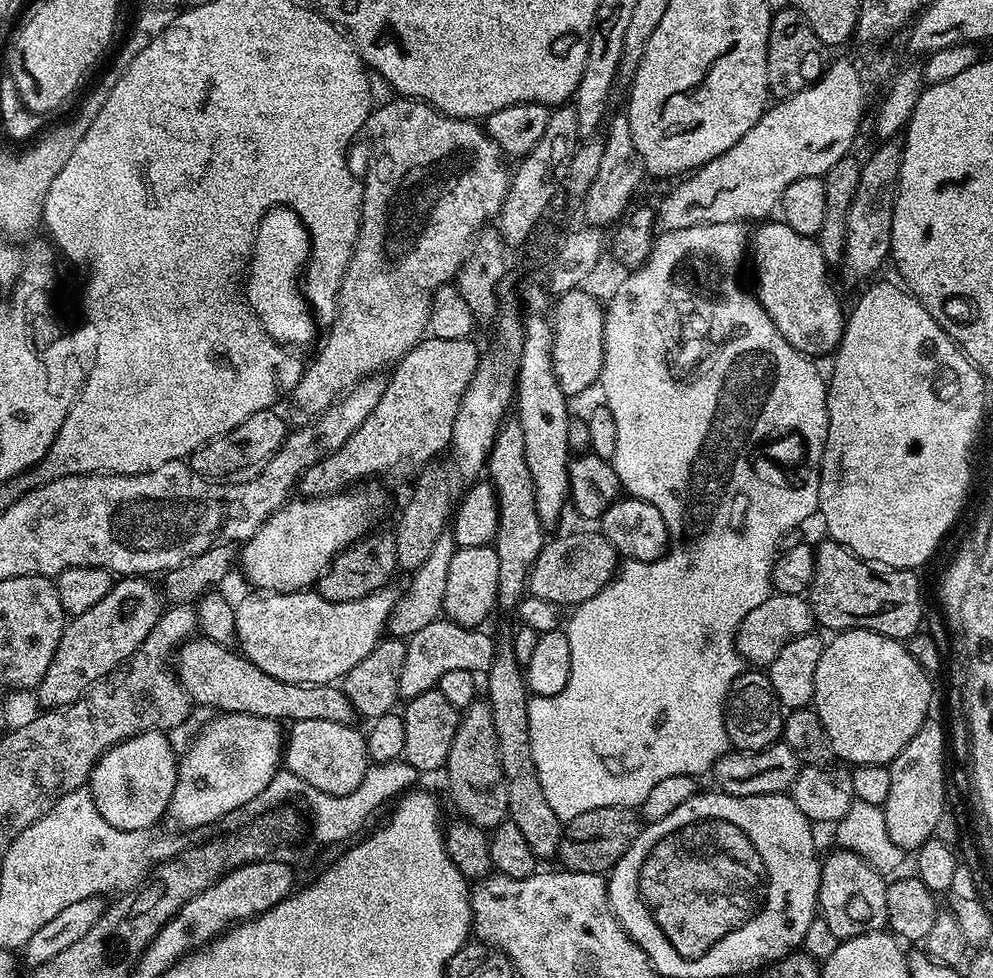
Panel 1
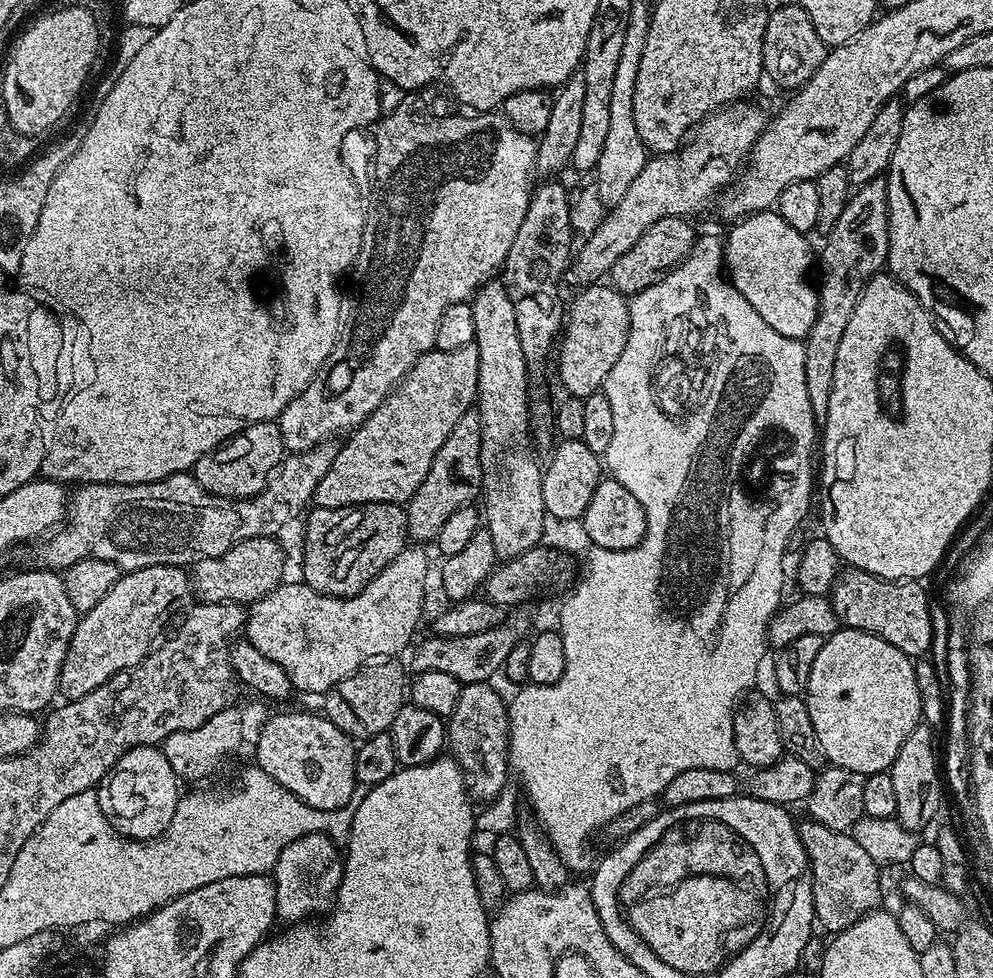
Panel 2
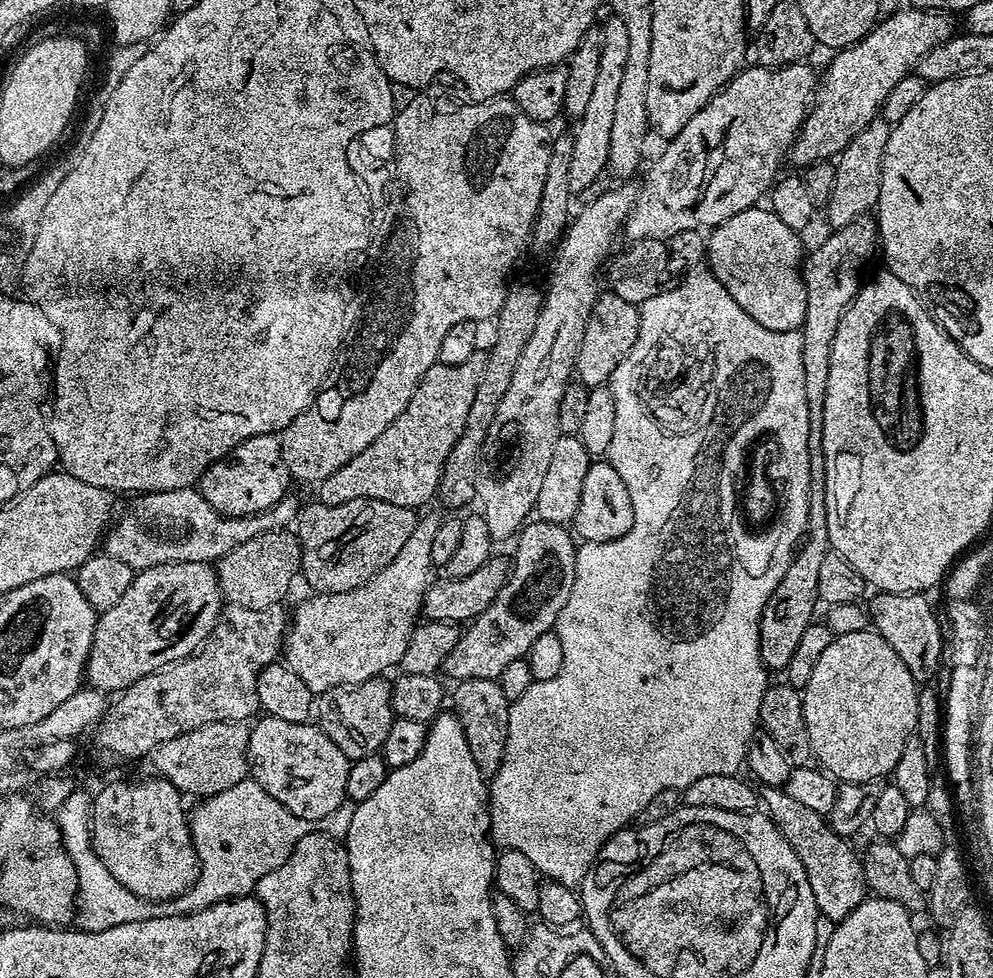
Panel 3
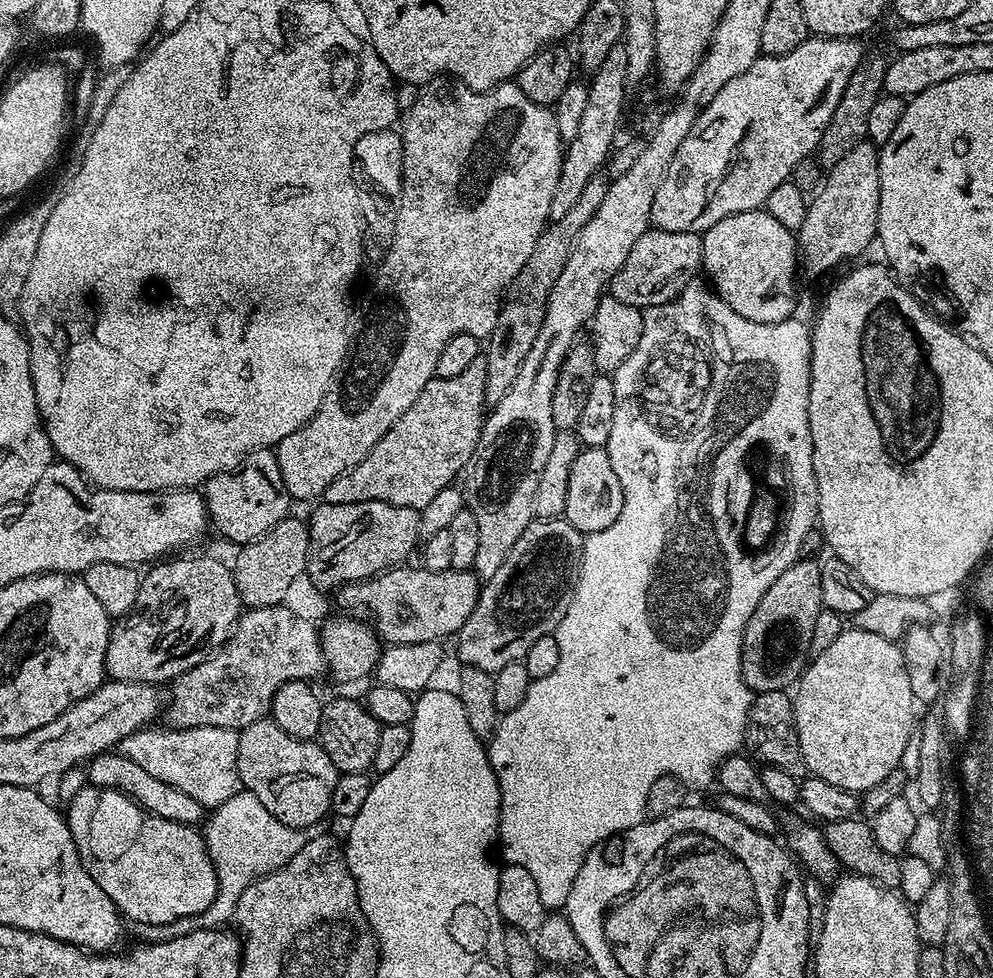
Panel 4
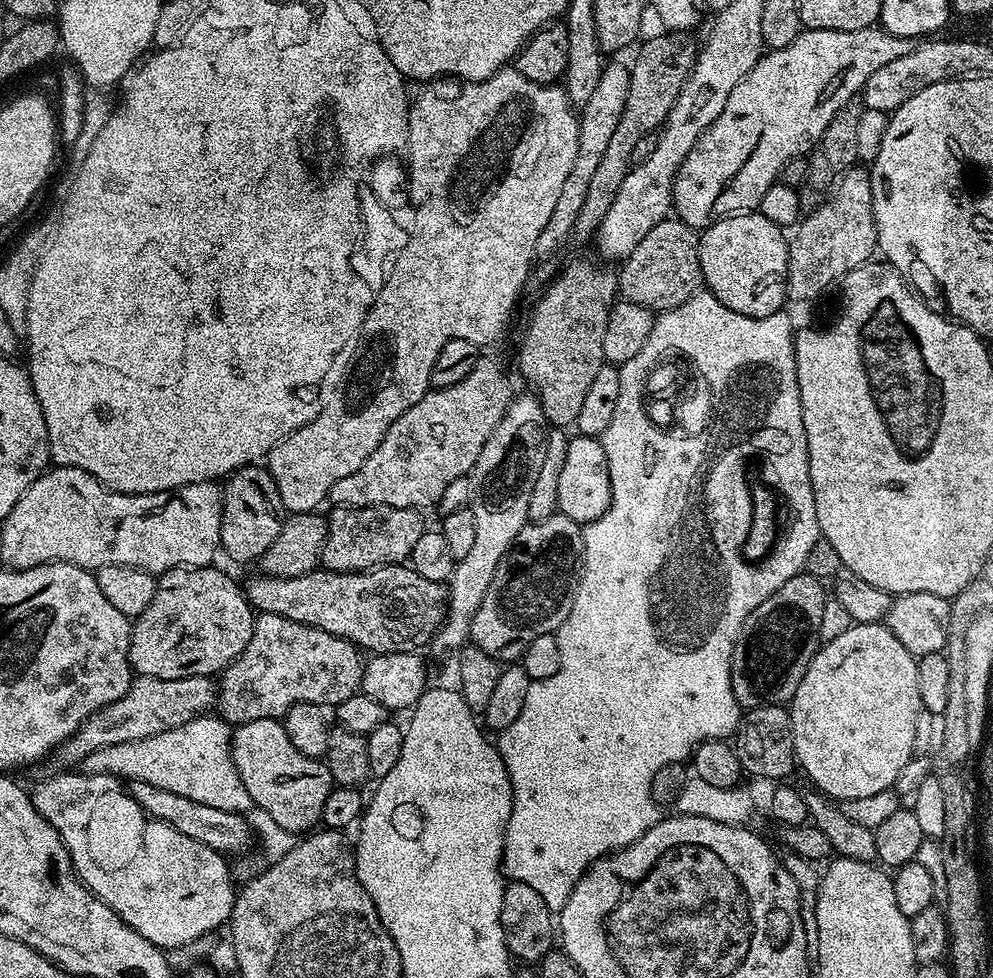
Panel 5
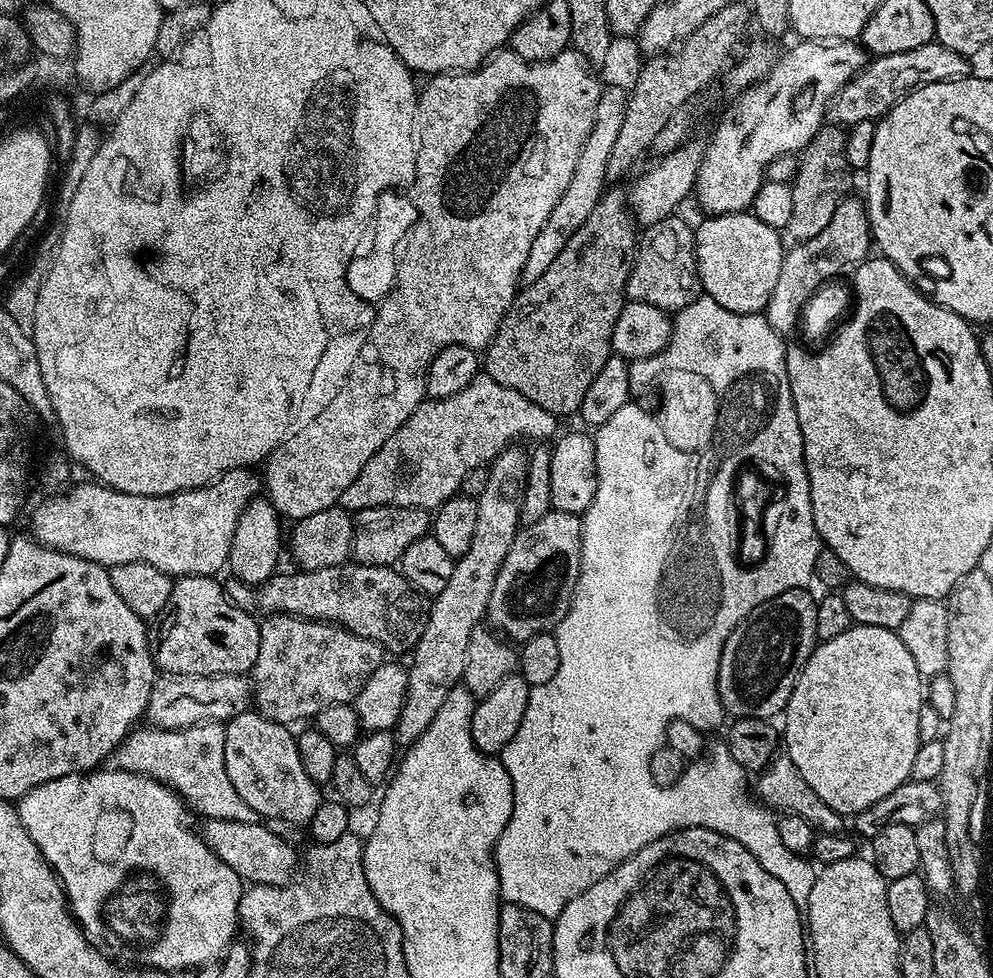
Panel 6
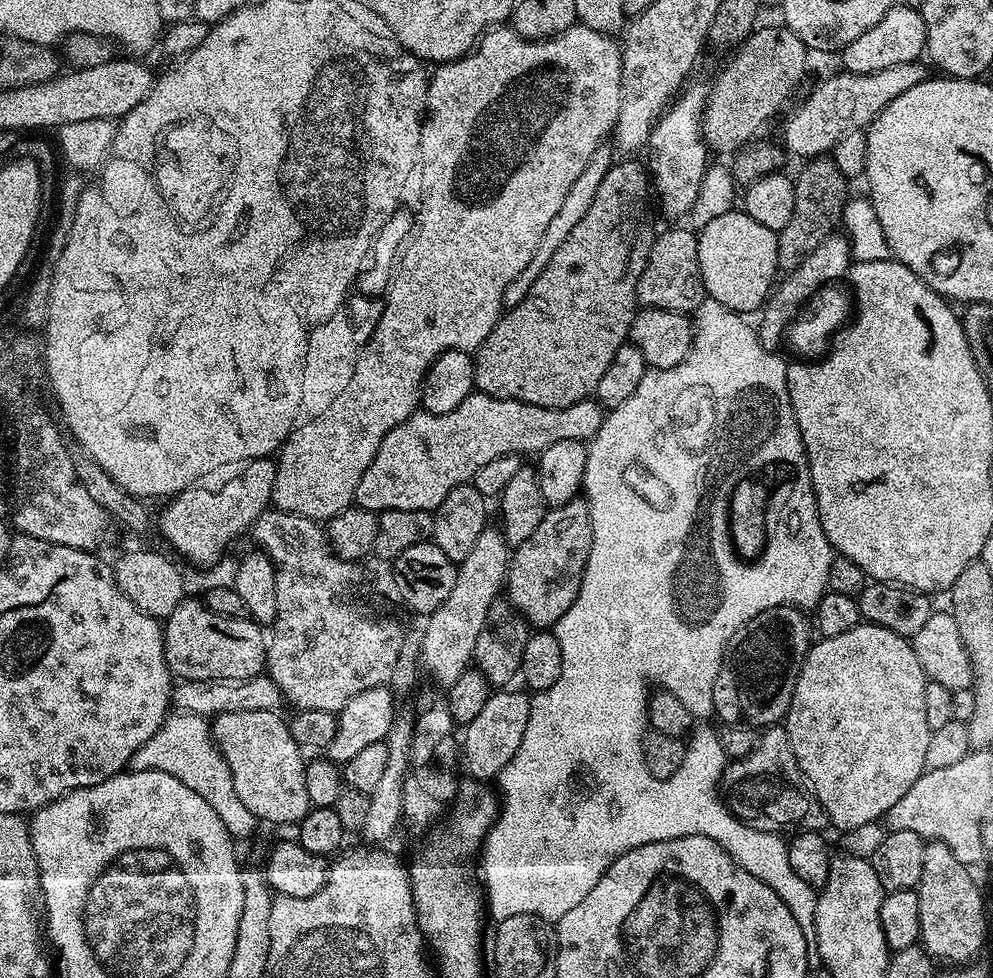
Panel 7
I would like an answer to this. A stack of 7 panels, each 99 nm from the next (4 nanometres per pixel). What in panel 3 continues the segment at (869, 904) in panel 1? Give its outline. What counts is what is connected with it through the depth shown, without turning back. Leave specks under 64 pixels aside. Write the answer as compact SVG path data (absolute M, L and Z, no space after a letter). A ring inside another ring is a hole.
M761 787L758 800L761 805L765 804L766 815L774 822L774 826L778 826L786 842L790 842L794 854L798 854L806 870L810 890L814 890L817 913L831 922L845 920L866 899L864 862L858 852L848 845L851 843L845 837L832 829L832 825L825 816L818 814L818 810L809 810L805 804L790 798L783 788Z

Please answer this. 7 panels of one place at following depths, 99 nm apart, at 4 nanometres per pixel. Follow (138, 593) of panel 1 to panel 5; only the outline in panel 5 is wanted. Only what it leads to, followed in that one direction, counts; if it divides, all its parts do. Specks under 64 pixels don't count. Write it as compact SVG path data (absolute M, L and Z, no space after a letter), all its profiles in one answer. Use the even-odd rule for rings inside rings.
M216 566L206 568L171 568L168 572L159 573L158 587L154 598L150 598L150 606L146 606L146 610L142 615L135 617L132 625L132 637L130 638L130 650L128 651L128 661L136 676L149 676L150 678L162 679L180 679L190 678L191 676L215 677L228 667L231 660L237 660L242 654L242 650L246 650L246 646L252 637L252 626L254 623L254 609L244 597L244 589L239 583L235 584L230 577L224 572L219 572Z

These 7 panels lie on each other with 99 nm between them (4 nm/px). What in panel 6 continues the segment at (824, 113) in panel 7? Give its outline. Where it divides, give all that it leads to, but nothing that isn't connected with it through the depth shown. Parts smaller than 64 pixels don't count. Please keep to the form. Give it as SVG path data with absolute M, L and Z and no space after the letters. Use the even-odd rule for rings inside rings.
M935 42L918 46L918 50L902 50L902 54L886 54L869 59L864 69L850 78L842 90L838 90L828 106L827 119L839 126L851 126L867 120L879 121L880 117L885 116L902 97L911 94L915 88L934 82L963 80L970 72L968 64L969 61L962 54L946 50L946 46Z

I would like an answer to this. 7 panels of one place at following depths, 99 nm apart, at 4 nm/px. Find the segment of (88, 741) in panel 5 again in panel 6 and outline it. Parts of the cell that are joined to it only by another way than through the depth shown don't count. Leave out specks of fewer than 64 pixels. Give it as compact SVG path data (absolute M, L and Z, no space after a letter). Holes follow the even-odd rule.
M245 675L162 676L152 687L146 720L151 727L168 731L185 730L208 721L227 722L249 711L251 681Z

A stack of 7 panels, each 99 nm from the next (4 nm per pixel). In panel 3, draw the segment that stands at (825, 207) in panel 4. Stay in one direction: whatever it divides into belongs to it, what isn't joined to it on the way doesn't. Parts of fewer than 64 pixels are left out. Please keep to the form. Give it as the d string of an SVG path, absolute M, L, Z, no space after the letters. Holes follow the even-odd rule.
M877 118L871 120L850 143L840 152L835 161L836 177L834 190L830 194L826 211L833 229L850 226L859 216L871 213L878 202L880 179L882 178L882 158L886 150L886 142L892 133L887 120Z

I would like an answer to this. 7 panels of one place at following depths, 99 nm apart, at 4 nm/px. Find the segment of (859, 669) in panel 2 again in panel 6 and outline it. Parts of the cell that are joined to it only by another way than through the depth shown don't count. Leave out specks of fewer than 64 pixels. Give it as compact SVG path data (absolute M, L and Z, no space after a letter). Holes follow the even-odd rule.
M853 624L844 633L837 634L836 637L829 640L821 640L816 645L816 649L810 654L810 658L804 663L804 668L800 672L800 677L796 679L794 690L788 699L788 705L782 713L782 748L798 766L798 774L806 778L806 786L830 806L839 816L845 818L855 818L866 806L874 806L874 802L879 802L881 798L886 798L886 794L898 790L912 775L914 766L914 754L918 754L920 745L920 727L918 726L918 710L926 702L926 692L922 687L922 677L918 666L914 666L914 658L910 658L910 650L902 642L899 631L883 628L882 626L866 626L865 624Z

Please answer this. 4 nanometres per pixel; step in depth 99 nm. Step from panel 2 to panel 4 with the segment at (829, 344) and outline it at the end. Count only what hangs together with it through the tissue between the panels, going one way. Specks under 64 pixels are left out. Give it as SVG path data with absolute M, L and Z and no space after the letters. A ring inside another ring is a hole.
M798 559L783 574L778 574L778 578L774 578L774 586L762 594L762 602L758 602L754 614L750 614L742 638L742 678L753 693L791 689L804 675L810 660L814 621L823 608L819 559Z

